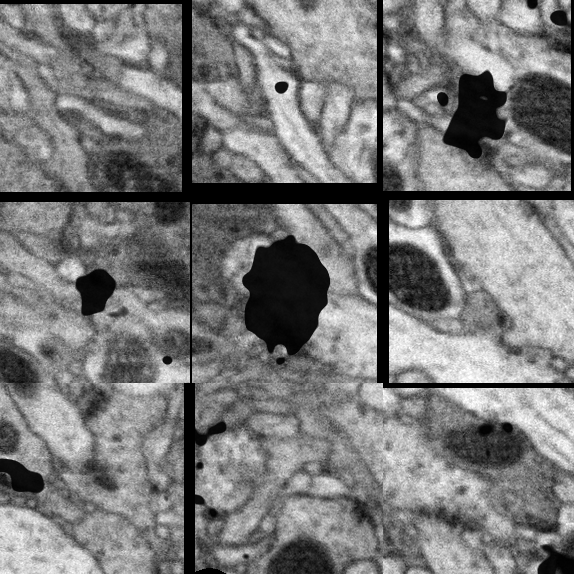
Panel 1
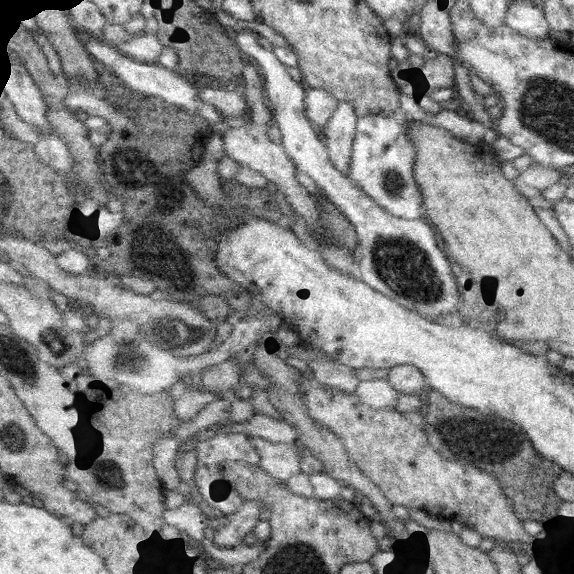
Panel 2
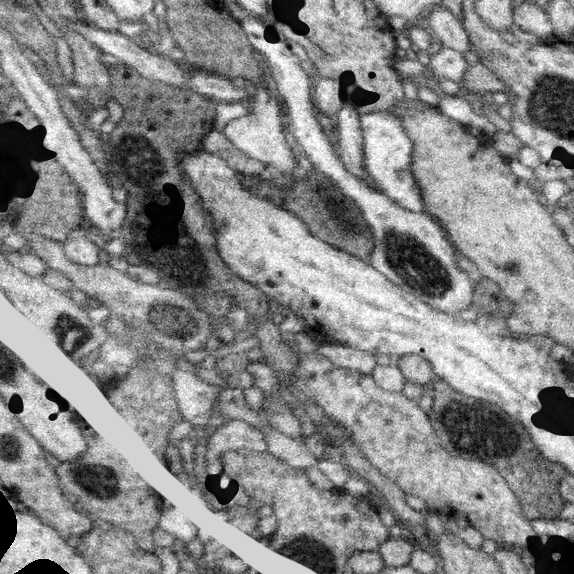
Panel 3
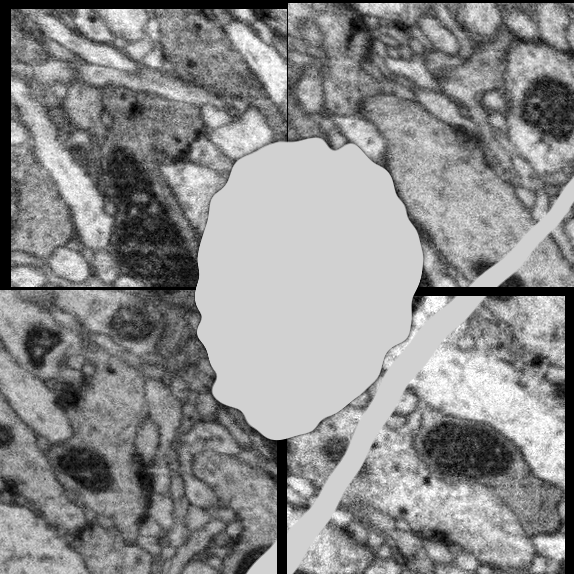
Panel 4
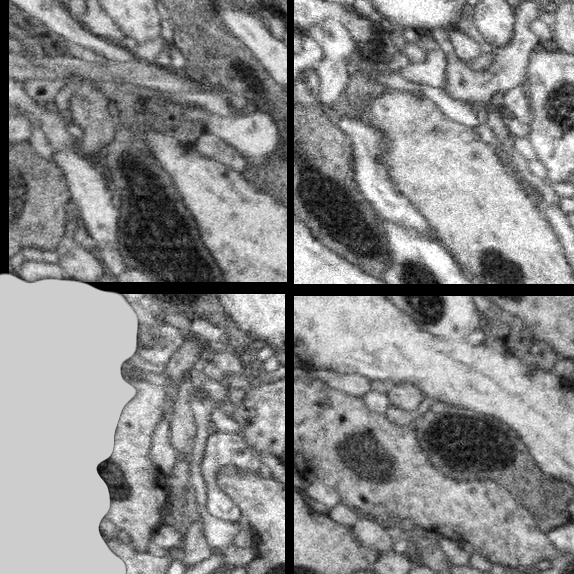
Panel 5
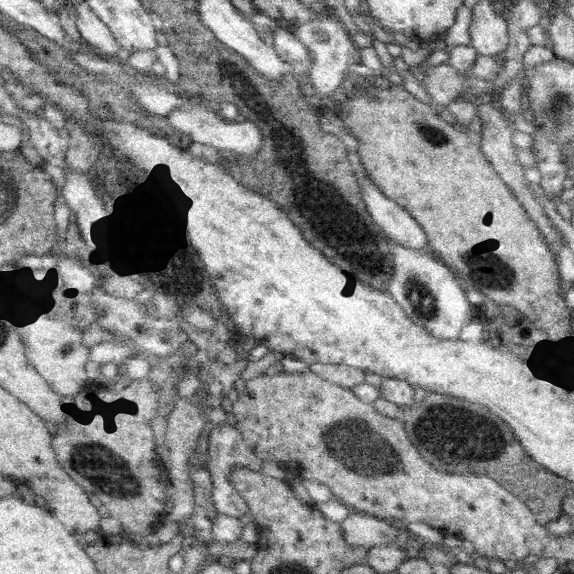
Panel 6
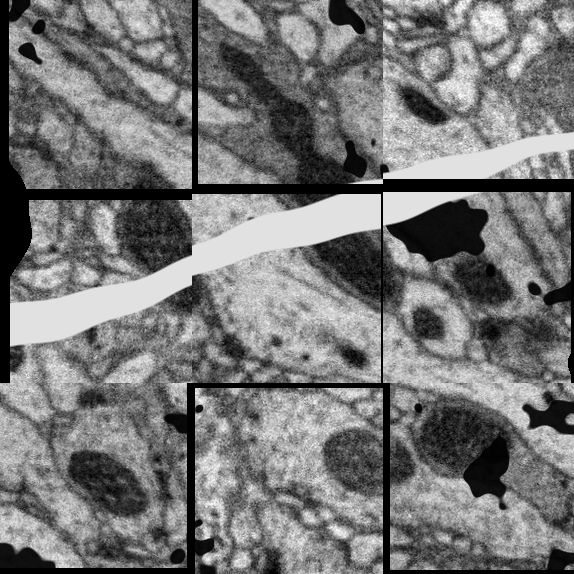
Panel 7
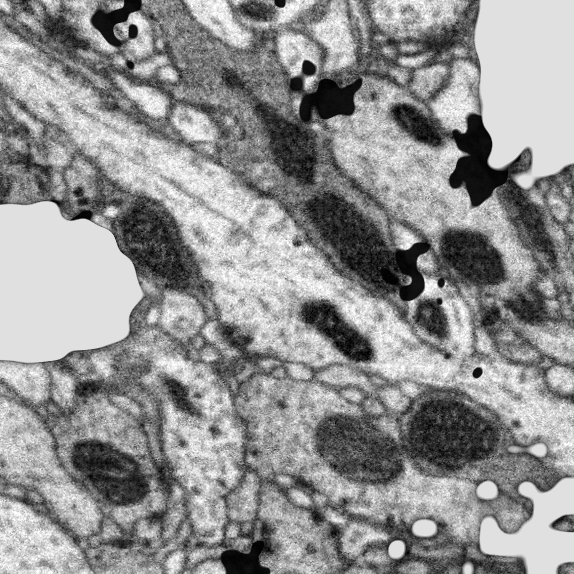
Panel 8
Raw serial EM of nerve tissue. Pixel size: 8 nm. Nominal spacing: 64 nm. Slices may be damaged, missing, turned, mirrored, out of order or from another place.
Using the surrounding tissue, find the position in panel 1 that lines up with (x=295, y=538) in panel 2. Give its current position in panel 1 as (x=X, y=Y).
(x=298, y=538)

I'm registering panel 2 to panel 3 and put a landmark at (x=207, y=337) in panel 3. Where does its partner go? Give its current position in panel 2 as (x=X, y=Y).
(x=198, y=347)

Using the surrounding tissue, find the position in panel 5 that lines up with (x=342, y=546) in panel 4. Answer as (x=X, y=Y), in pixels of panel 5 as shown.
(x=352, y=540)

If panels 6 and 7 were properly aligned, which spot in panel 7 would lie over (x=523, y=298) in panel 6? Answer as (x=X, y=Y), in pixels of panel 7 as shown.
(x=524, y=315)

